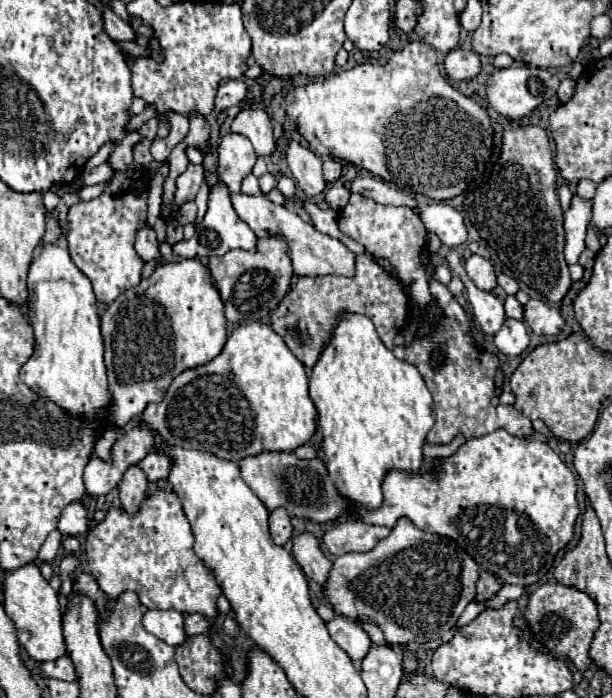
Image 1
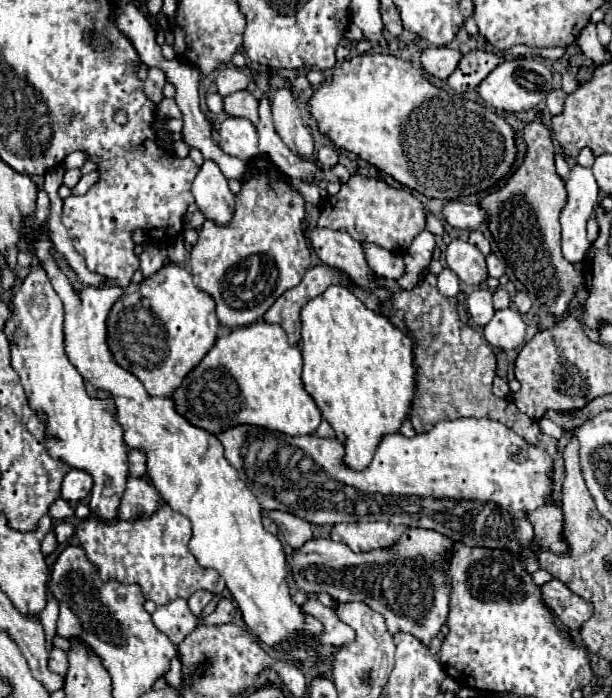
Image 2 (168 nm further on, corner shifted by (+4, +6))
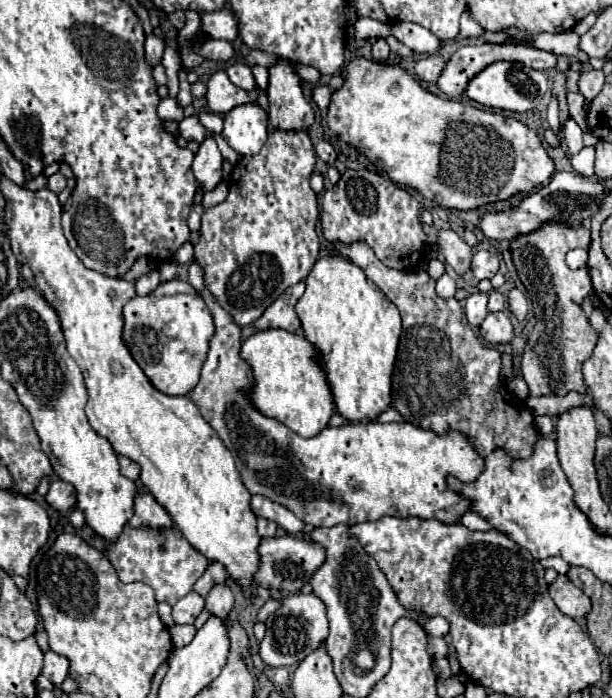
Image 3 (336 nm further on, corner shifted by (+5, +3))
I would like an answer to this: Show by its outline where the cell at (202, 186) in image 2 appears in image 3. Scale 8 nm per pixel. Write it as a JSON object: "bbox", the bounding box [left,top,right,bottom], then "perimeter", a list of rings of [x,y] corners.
{"bbox":[193,137,223,191],"perimeter":[[[205,137],[193,161],[193,173],[203,191],[211,191],[221,183],[221,165],[223,165],[223,157],[215,139]]]}

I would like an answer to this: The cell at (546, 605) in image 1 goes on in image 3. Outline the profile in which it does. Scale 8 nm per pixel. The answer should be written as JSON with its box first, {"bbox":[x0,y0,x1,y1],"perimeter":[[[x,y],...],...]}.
{"bbox":[549,575,591,619],"perimeter":[[[559,575],[551,585],[549,585],[549,595],[555,601],[557,609],[573,619],[583,617],[591,611],[591,599],[579,589],[575,587],[567,575]]]}

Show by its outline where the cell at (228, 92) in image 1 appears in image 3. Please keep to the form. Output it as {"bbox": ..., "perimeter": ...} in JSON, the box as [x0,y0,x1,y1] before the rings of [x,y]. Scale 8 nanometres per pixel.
{"bbox":[227,63,257,91],"perimeter":[[[235,63],[235,65],[231,65],[231,67],[227,69],[227,75],[229,75],[229,79],[231,79],[237,87],[241,87],[241,89],[245,89],[245,91],[257,89],[257,83],[255,83],[255,79],[253,79],[253,73],[251,73],[251,67],[249,67],[249,65]]]}

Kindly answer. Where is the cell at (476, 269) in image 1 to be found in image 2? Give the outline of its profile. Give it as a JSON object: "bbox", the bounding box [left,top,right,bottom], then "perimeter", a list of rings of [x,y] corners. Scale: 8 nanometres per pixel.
{"bbox":[446,240,488,286],"perimeter":[[[452,240],[446,248],[446,262],[464,284],[480,286],[488,278],[484,254],[468,242]]]}

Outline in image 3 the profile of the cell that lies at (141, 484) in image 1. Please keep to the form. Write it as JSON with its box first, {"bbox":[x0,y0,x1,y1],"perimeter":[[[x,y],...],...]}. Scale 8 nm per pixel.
{"bbox":[129,493,173,529],"perimeter":[[[143,493],[143,495],[137,495],[135,499],[135,513],[129,521],[131,527],[135,529],[141,529],[141,527],[149,527],[149,529],[169,529],[173,527],[173,519],[171,515],[165,511],[165,507],[161,507],[153,495],[149,493]]]}

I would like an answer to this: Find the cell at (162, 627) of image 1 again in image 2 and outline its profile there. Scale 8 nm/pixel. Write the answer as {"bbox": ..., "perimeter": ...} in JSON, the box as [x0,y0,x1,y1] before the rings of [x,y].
{"bbox":[152,598,198,644],"perimeter":[[[182,598],[158,606],[152,614],[152,622],[160,632],[164,632],[172,640],[172,644],[180,644],[198,624],[198,620],[188,608],[188,602]]]}

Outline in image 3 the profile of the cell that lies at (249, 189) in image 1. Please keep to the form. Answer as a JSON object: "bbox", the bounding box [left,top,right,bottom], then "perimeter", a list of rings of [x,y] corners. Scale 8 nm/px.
{"bbox":[145,35,165,65],"perimeter":[[[149,35],[145,41],[145,57],[149,61],[149,65],[157,65],[161,63],[163,57],[163,49],[165,49],[165,39],[157,37],[157,35]]]}

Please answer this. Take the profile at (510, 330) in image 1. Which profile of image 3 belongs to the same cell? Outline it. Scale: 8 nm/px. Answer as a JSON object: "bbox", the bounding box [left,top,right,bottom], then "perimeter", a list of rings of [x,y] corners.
{"bbox":[481,311,513,345],"perimeter":[[[505,311],[489,313],[481,323],[481,337],[491,345],[503,345],[513,339],[513,325]]]}

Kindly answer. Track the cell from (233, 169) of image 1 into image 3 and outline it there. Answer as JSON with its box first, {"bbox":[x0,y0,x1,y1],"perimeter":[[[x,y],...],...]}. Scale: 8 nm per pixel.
{"bbox":[223,103,267,155],"perimeter":[[[259,103],[237,105],[223,115],[223,139],[239,155],[257,155],[267,141],[267,111]]]}

